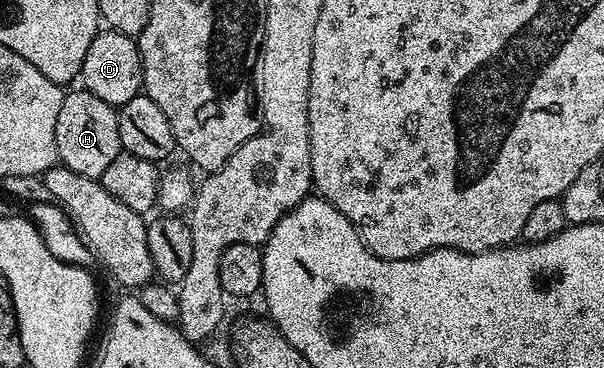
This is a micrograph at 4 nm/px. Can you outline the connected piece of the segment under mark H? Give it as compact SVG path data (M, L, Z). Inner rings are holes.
M69 90L62 101L62 109L58 109L58 121L54 121L57 160L74 169L74 173L82 173L82 177L100 180L110 161L122 154L116 112L117 108L102 101L102 97L94 97L94 93Z

